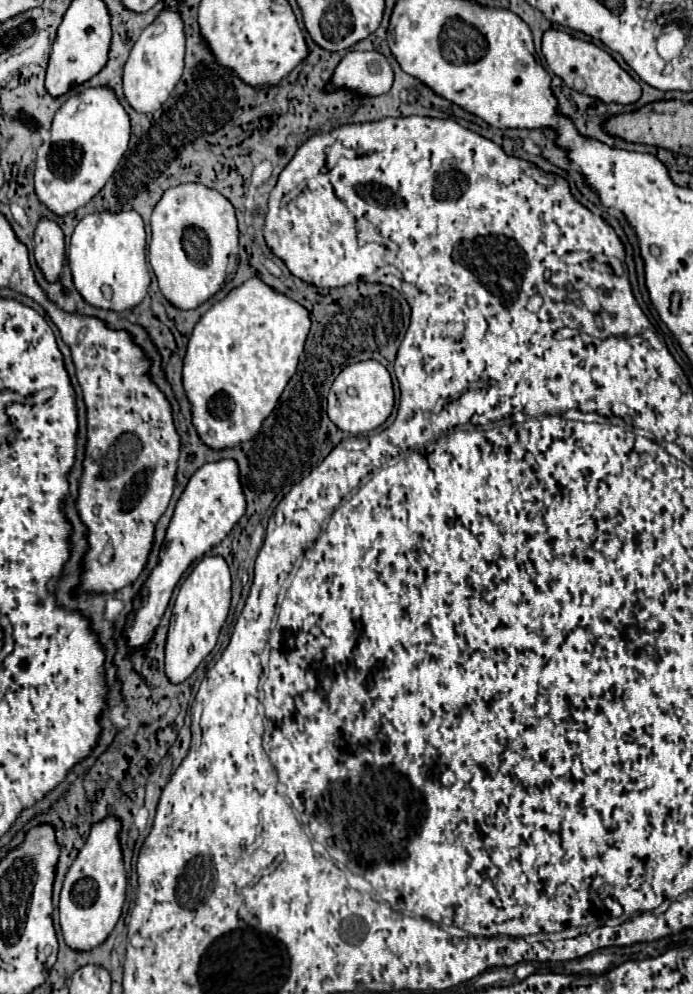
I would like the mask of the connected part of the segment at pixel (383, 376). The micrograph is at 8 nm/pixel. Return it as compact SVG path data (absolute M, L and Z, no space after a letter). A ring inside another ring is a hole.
M359 361L347 365L333 381L327 397L327 415L341 431L358 435L383 425L385 419L391 415L393 405L395 405L395 395L389 371L377 361Z

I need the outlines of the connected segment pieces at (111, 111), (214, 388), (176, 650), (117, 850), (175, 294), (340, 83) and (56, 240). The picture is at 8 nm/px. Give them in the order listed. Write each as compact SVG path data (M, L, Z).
M87 89L71 97L51 125L51 139L37 151L35 193L37 199L55 215L67 215L91 201L117 169L127 151L131 127L129 115L119 105L111 89Z
M251 277L225 299L215 303L195 325L187 353L183 359L183 389L191 403L193 427L201 441L213 449L223 451L249 441L261 429L261 423L275 409L285 385L297 371L299 355L309 333L309 315L293 299L275 293L257 277Z
M203 557L183 581L171 617L165 643L165 675L171 683L183 683L213 651L231 605L231 575L223 557Z
M113 815L93 823L83 849L79 851L63 881L59 923L65 943L75 951L91 951L93 947L101 945L121 917L127 891L127 875L123 867L119 831L121 821Z
M197 183L177 185L167 189L161 201L155 205L151 215L151 243L149 243L149 261L157 277L163 297L177 309L189 311L197 309L209 301L237 271L239 261L239 241L237 241L237 219L233 205L215 189Z
M349 51L337 65L331 89L357 89L370 97L387 93L393 84L393 69L377 51Z
M41 219L35 229L33 245L35 245L33 249L35 263L43 271L45 281L49 283L57 281L65 261L65 241L61 227L49 219Z

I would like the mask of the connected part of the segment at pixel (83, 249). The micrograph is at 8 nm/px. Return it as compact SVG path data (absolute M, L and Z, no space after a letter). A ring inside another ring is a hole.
M103 211L83 217L73 231L67 263L73 275L75 289L89 305L111 311L133 309L145 299L151 283L145 261L145 225L141 215L133 211L123 213ZM103 285L113 287L115 293L111 299L103 299L101 295Z

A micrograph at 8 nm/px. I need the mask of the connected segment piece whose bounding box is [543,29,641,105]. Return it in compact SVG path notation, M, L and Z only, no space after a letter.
M547 29L543 33L543 55L549 69L561 77L571 89L577 89L589 97L597 97L605 103L635 103L641 97L641 85L601 47L595 43L571 37L559 29Z

